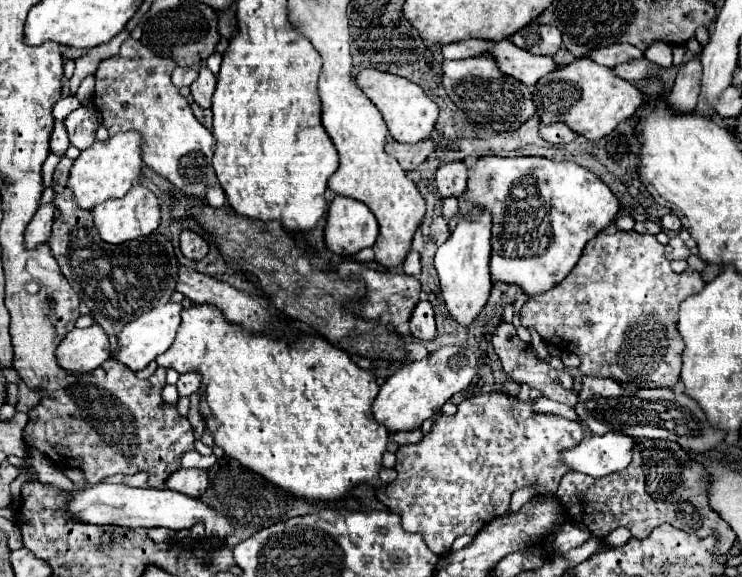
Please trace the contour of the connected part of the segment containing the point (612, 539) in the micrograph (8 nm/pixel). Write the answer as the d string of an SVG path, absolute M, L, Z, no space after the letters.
M620 527L613 530L606 538L604 538L604 542L612 547L621 547L629 541L631 536L632 535L627 528Z

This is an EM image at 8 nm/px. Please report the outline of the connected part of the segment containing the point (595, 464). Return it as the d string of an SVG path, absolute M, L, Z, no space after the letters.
M618 432L586 436L574 450L564 452L564 460L570 470L600 478L624 470L632 462L632 450L636 444L636 438Z

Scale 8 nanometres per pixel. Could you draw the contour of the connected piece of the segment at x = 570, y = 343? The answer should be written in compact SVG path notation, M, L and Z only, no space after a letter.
M610 224L586 244L576 268L558 286L524 304L520 318L524 328L534 328L548 344L558 346L562 352L578 354L582 360L580 372L586 376L614 378L646 388L670 388L680 378L680 358L684 350L684 340L676 326L678 306L684 298L698 294L704 286L698 272L672 272L670 260L664 256L664 246L656 236L638 234L634 230L624 232Z

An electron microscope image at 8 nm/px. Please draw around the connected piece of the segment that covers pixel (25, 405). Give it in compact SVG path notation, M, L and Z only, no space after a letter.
M18 380L18 404L16 410L20 412L28 412L30 408L34 408L40 400L40 390L30 390L22 380Z

